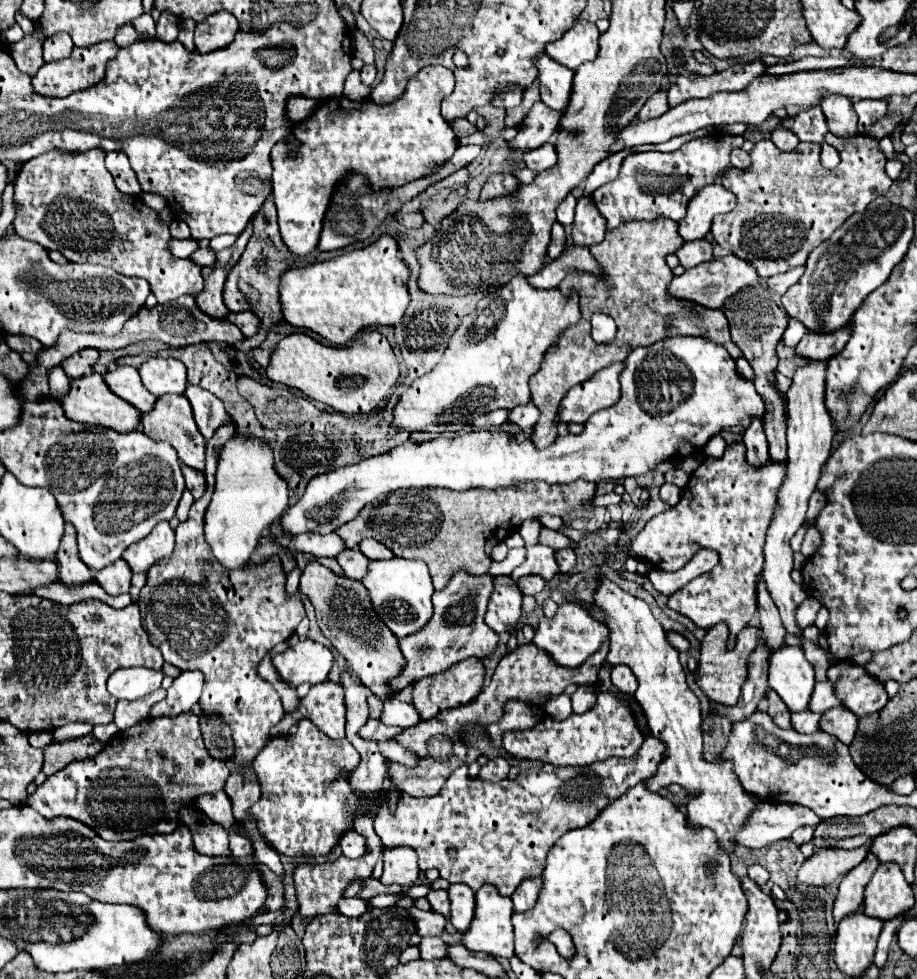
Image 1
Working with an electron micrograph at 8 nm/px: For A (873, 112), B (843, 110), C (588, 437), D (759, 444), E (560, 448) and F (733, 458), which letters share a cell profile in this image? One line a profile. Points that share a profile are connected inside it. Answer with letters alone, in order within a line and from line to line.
A
B
C E
D
F

